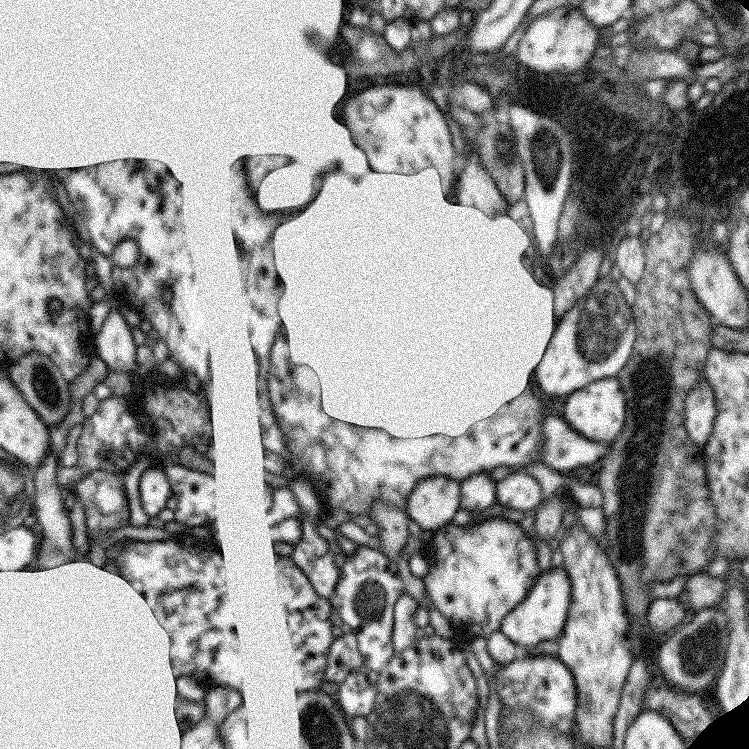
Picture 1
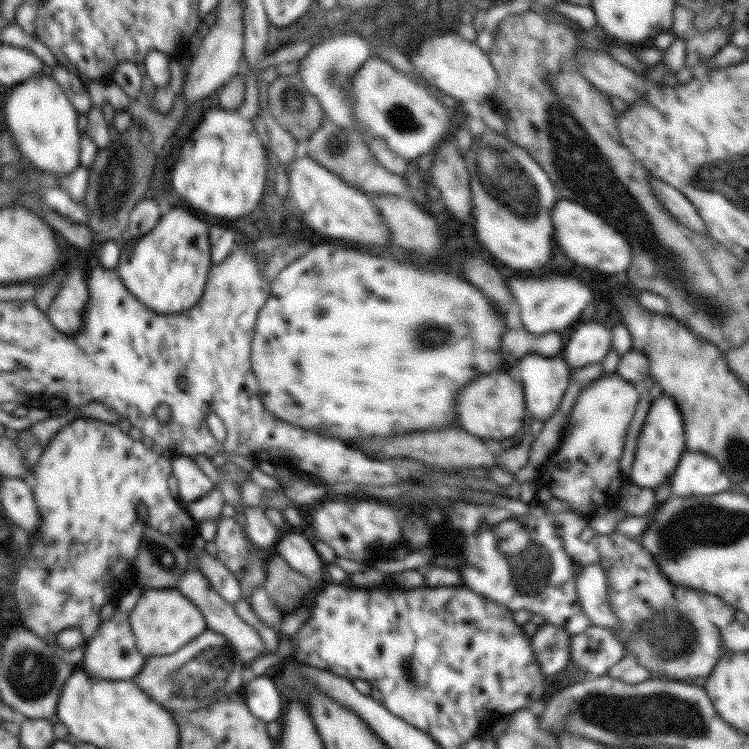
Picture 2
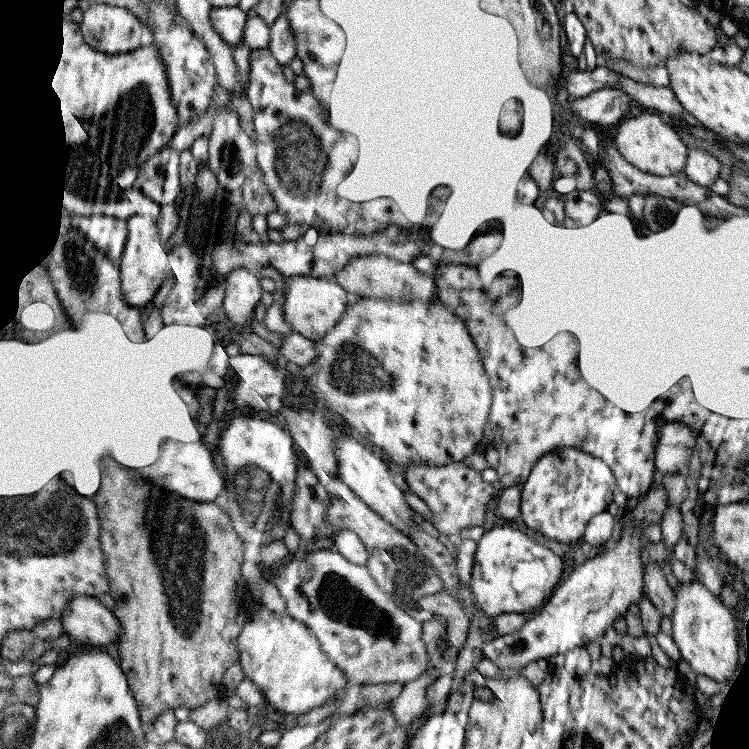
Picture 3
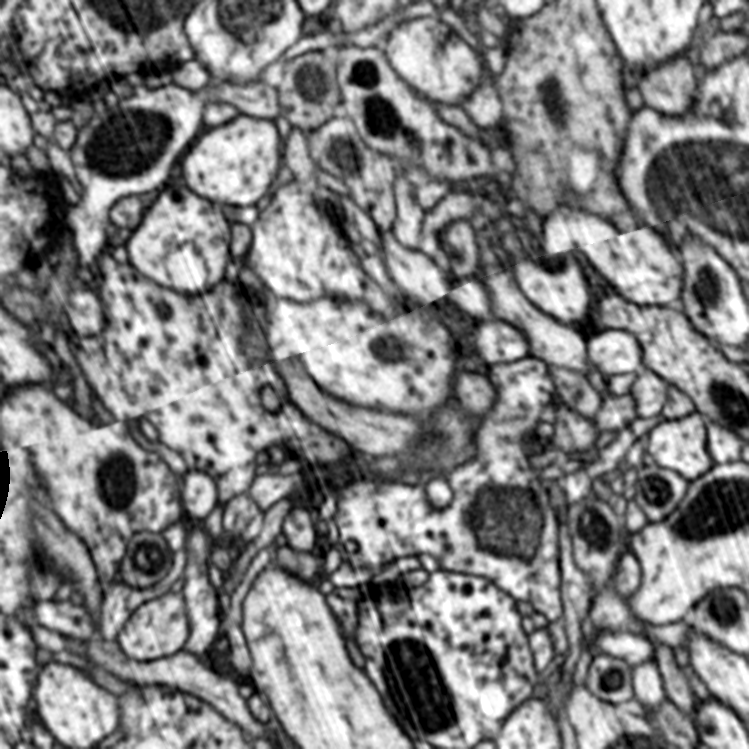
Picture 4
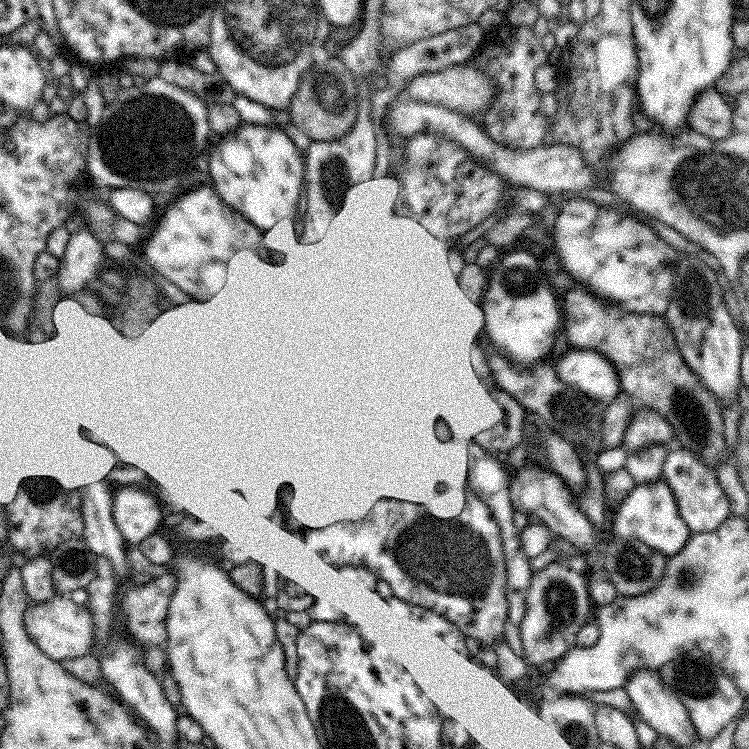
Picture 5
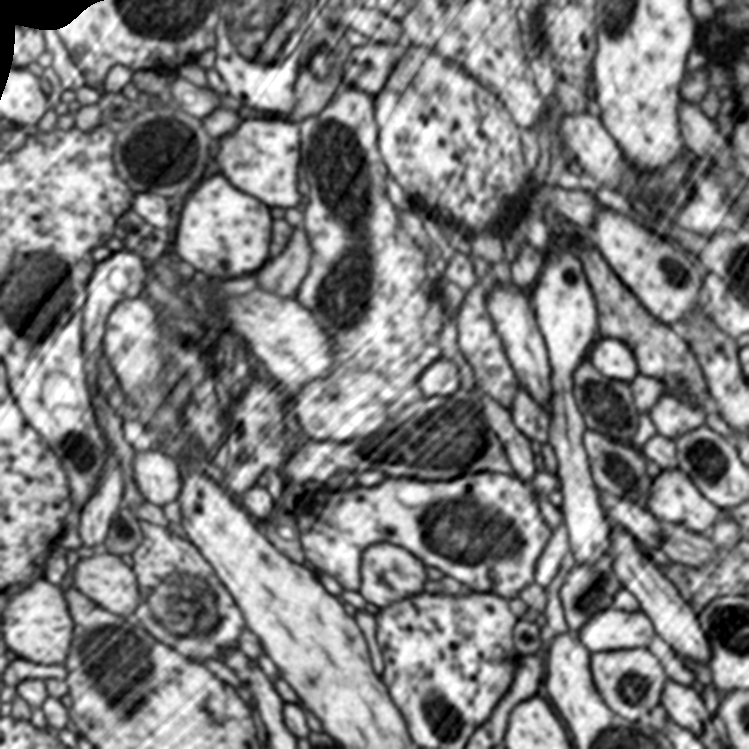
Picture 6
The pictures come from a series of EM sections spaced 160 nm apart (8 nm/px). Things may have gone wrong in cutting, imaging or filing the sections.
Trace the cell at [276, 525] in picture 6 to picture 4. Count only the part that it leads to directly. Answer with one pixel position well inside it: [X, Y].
[304, 563]

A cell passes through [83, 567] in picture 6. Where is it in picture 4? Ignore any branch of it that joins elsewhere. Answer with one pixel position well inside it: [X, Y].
[156, 628]

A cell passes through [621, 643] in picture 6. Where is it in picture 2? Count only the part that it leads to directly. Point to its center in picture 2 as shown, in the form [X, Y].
[727, 545]

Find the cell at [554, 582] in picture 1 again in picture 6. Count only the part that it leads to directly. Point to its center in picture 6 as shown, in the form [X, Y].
[675, 499]

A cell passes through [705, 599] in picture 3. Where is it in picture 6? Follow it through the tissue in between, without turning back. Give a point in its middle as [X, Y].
[16, 93]

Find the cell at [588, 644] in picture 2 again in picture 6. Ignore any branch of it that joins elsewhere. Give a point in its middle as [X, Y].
[685, 705]

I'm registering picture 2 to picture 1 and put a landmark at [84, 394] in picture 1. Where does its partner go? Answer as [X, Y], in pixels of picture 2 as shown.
[205, 544]

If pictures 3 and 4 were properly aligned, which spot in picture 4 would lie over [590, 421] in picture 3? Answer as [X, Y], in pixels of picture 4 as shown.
[166, 329]

